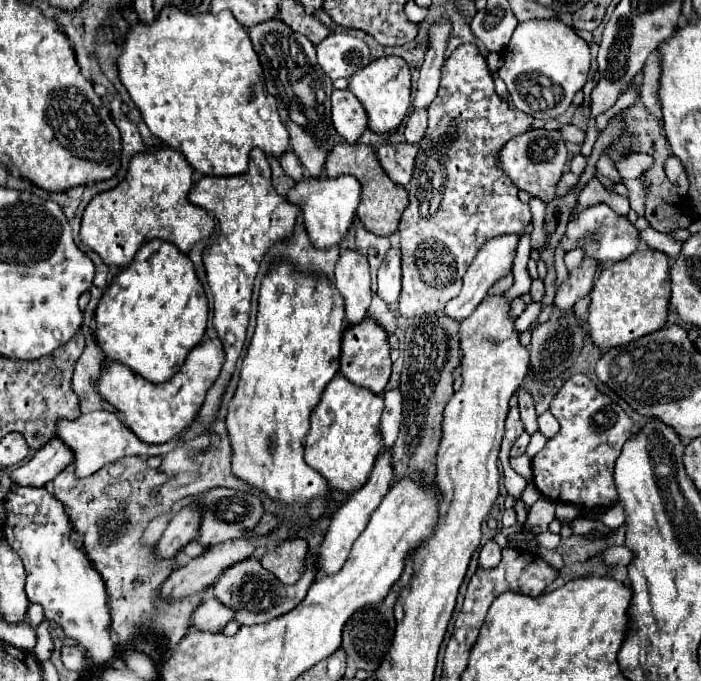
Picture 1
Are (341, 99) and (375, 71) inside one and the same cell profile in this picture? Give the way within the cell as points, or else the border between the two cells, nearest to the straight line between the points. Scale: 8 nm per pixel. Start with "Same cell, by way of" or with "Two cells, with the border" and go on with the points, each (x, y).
Two cells, with the border (348, 89), (364, 107), (368, 117), (367, 129)

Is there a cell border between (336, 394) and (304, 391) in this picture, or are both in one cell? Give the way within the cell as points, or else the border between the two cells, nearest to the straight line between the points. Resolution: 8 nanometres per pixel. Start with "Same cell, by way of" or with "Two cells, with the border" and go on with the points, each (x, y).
Two cells, with the border (308, 432), (310, 431), (312, 412), (314, 412), (316, 406), (319, 406), (320, 398), (323, 398), (324, 390), (327, 390), (328, 384), (339, 373)

